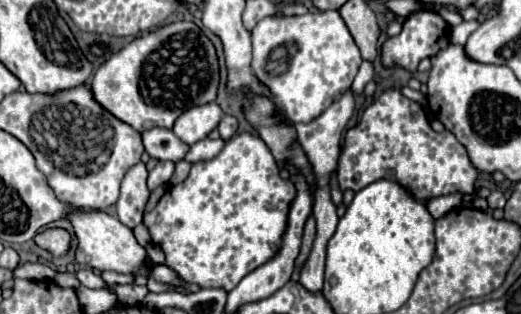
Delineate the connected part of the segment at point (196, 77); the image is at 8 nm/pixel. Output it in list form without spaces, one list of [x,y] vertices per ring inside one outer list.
[[[174,22],[132,40],[106,60],[96,70],[90,90],[104,110],[134,130],[144,132],[154,126],[172,128],[176,122],[172,128],[174,134],[192,146],[206,138],[224,114],[212,102],[216,100],[218,80],[218,60],[212,42],[194,22]]]

